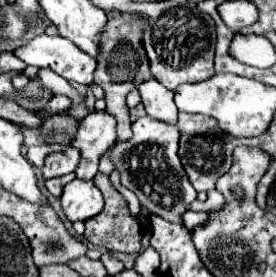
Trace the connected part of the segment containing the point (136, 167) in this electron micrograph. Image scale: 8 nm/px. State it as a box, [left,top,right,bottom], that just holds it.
[108,117,196,223]

